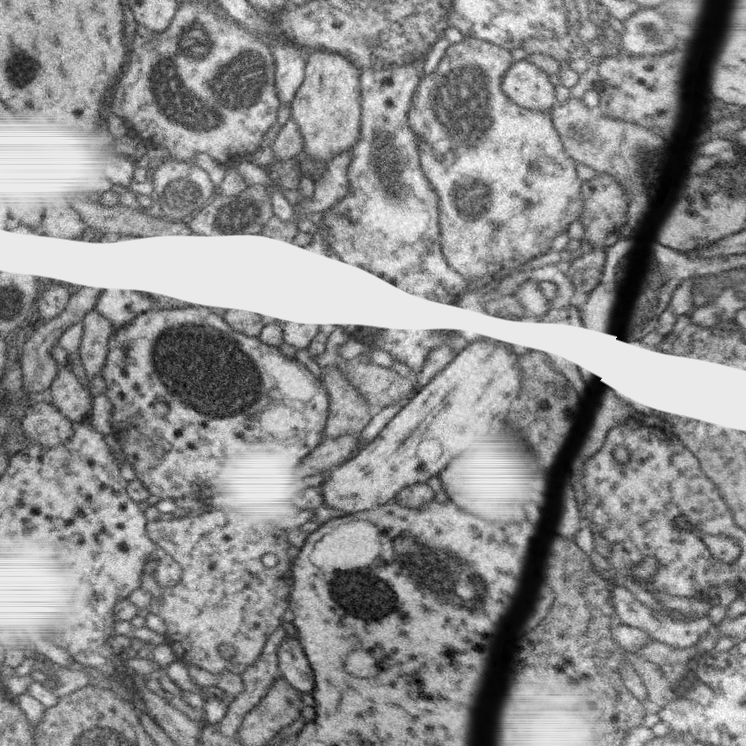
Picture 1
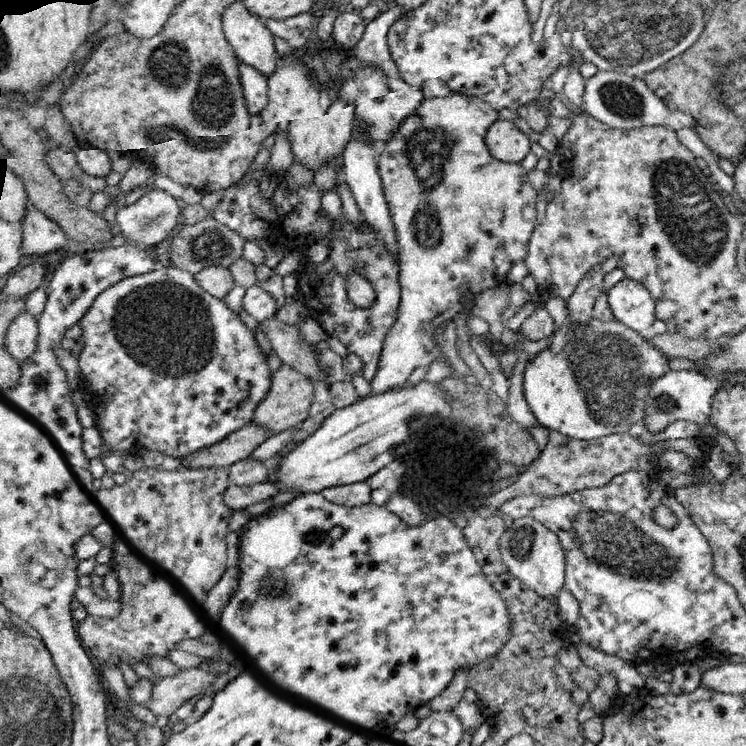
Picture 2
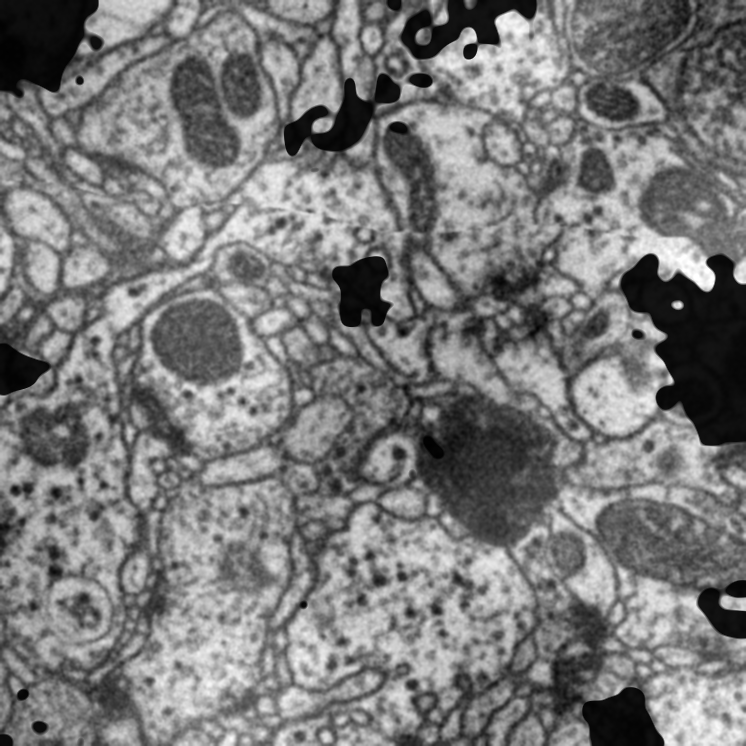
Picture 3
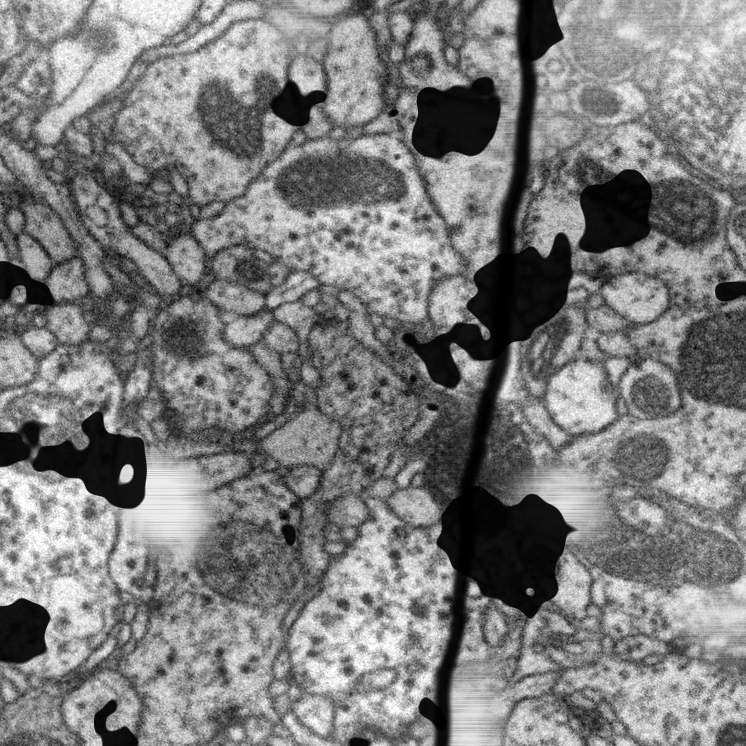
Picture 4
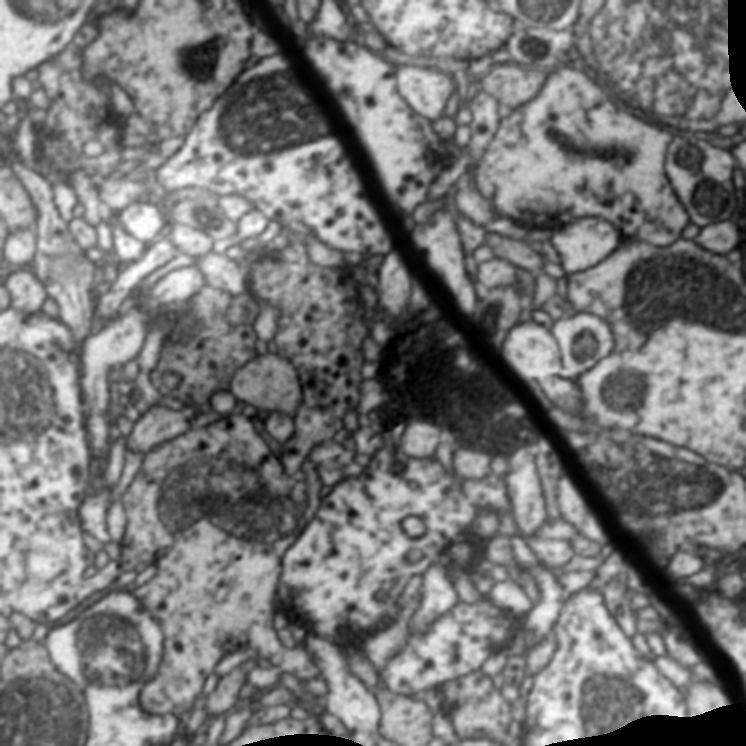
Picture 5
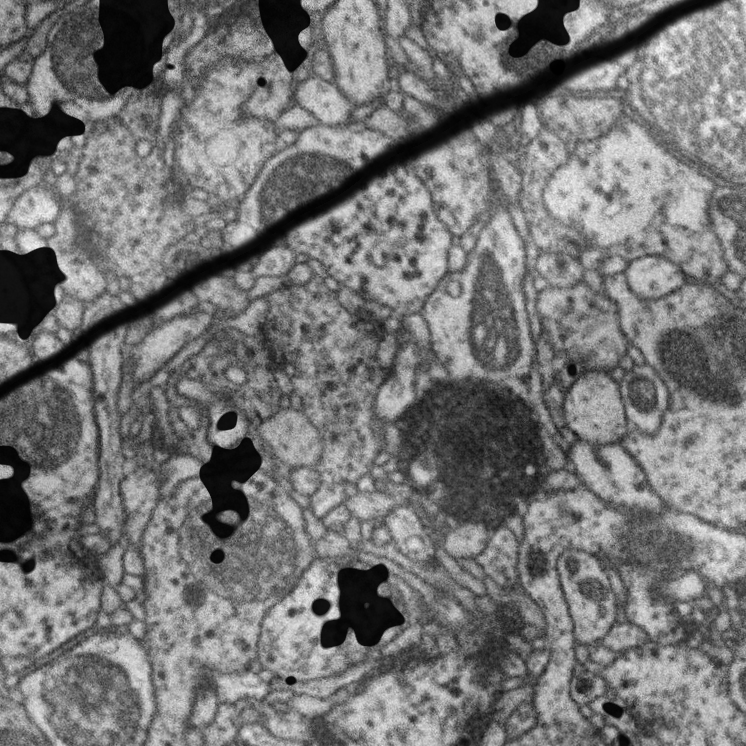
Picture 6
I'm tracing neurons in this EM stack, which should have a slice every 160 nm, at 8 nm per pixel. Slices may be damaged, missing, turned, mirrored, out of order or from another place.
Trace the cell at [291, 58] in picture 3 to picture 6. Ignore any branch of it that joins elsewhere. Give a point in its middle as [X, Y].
[324, 100]

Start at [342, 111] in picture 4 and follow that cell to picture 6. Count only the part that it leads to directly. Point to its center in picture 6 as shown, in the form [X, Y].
[352, 29]

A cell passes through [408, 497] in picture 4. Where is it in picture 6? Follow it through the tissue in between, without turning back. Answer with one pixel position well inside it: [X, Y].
[404, 524]

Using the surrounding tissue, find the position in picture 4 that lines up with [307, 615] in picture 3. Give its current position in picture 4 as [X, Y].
[310, 616]

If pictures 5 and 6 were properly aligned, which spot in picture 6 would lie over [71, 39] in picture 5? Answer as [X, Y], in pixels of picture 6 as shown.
[122, 107]

